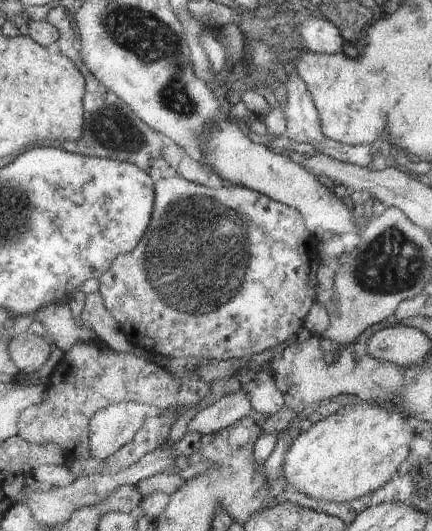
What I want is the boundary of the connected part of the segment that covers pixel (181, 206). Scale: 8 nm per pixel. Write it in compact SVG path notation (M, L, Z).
M174 176L166 177L165 179L160 179L157 182L158 189L158 202L156 203L156 208L154 212L154 218L151 222L149 231L146 233L142 242L137 245L136 250L133 253L128 253L125 255L120 255L113 264L113 267L110 268L108 272L105 272L105 275L102 276L101 282L101 293L104 295L105 303L108 311L110 311L114 318L116 318L118 324L127 332L128 338L134 343L137 344L140 348L147 350L152 356L162 356L182 359L182 358L204 358L204 359L219 359L220 361L230 361L234 359L251 359L257 354L269 351L270 349L278 348L281 344L286 344L289 340L294 338L294 335L297 335L298 332L304 328L306 318L316 302L316 286L320 284L318 280L318 270L322 266L322 256L321 251L319 250L319 244L321 239L317 237L309 228L309 225L306 224L304 214L298 212L298 209L292 208L290 205L284 204L283 202L274 200L273 197L262 194L261 192L255 191L251 188L246 188L245 186L230 185L229 187L223 187L220 185L201 185L191 180L188 180L186 177Z

